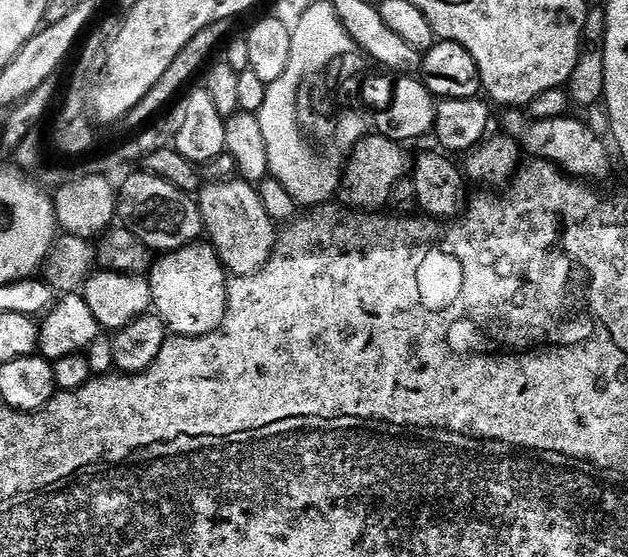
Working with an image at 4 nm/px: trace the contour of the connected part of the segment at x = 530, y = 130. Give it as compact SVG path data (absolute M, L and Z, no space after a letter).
M510 109L505 112L502 119L501 130L511 139L520 140L520 147L527 156L534 159L545 159L562 168L570 177L577 177L582 181L594 181L600 179L610 171L610 155L606 152L604 144L598 140L598 135L590 127L585 127L578 119L565 117L559 119L540 120L531 118L527 127L522 131L523 112L518 109Z

